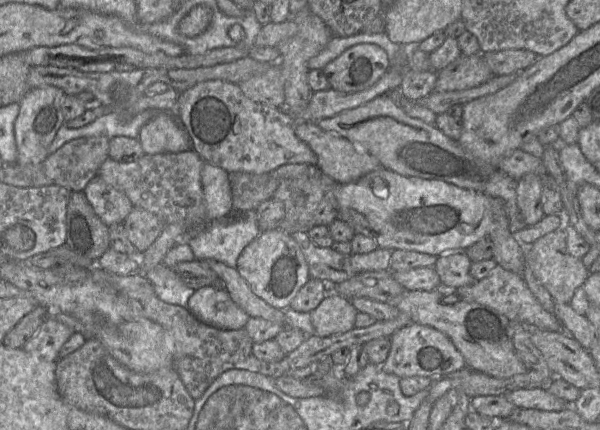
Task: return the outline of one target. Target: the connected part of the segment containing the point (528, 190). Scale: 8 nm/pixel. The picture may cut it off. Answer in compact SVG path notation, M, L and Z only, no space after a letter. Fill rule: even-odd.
M527 174L518 180L516 203L525 226L532 226L545 216L541 202L543 186L543 178L535 174Z

